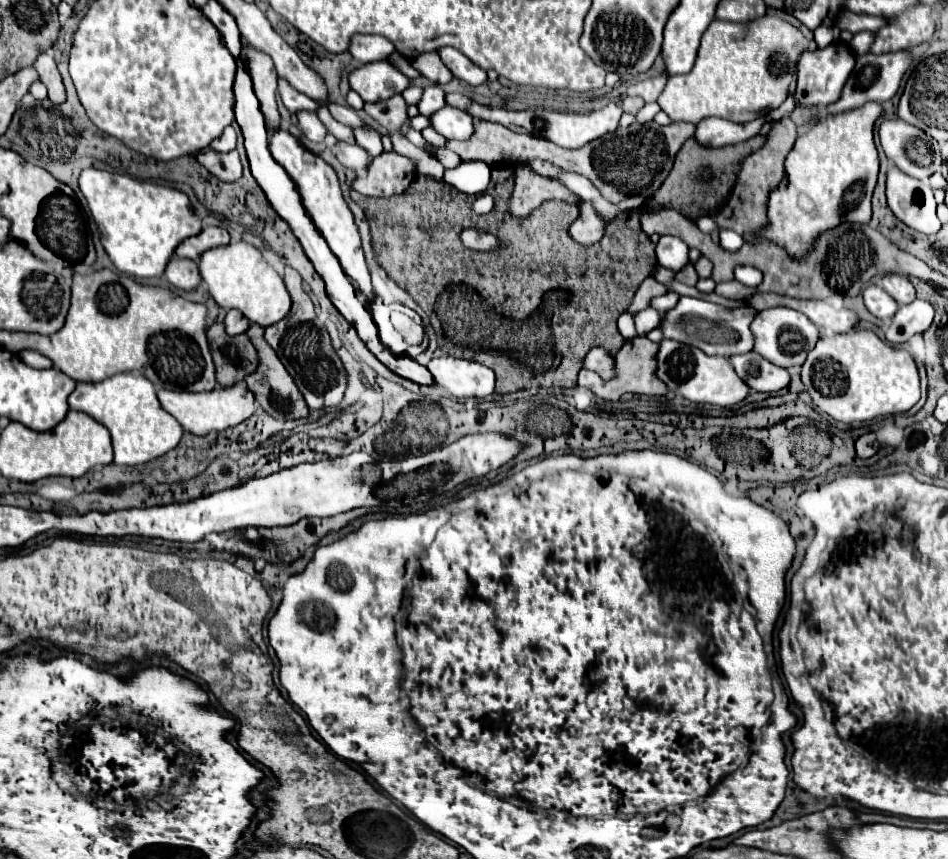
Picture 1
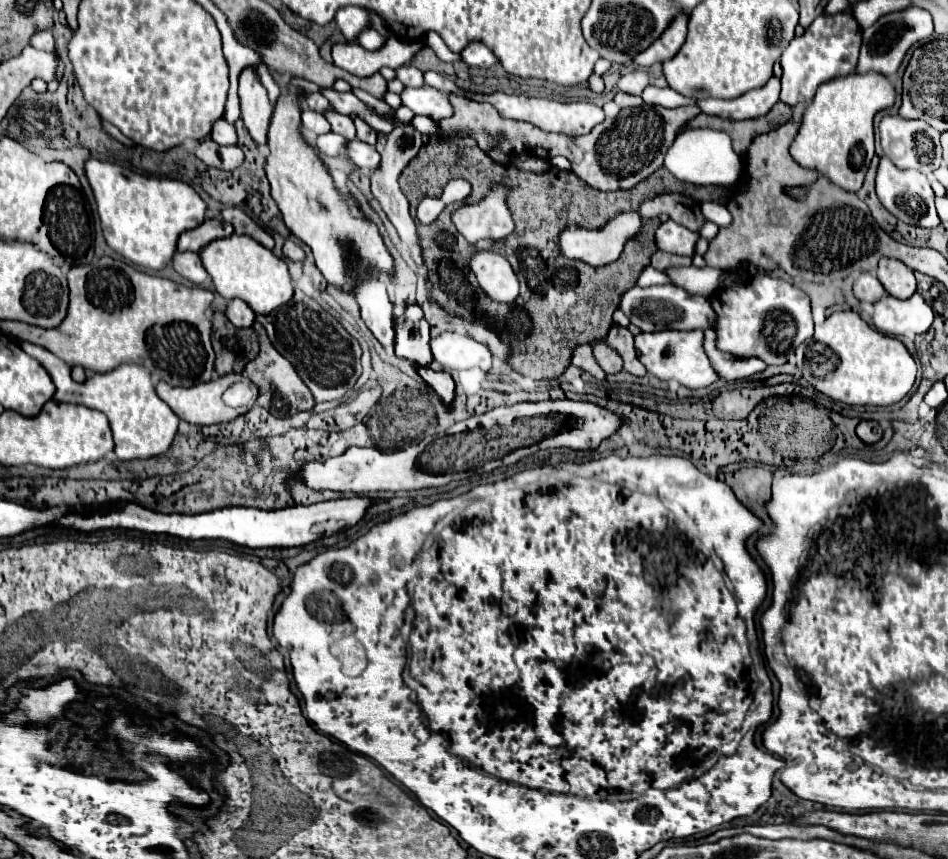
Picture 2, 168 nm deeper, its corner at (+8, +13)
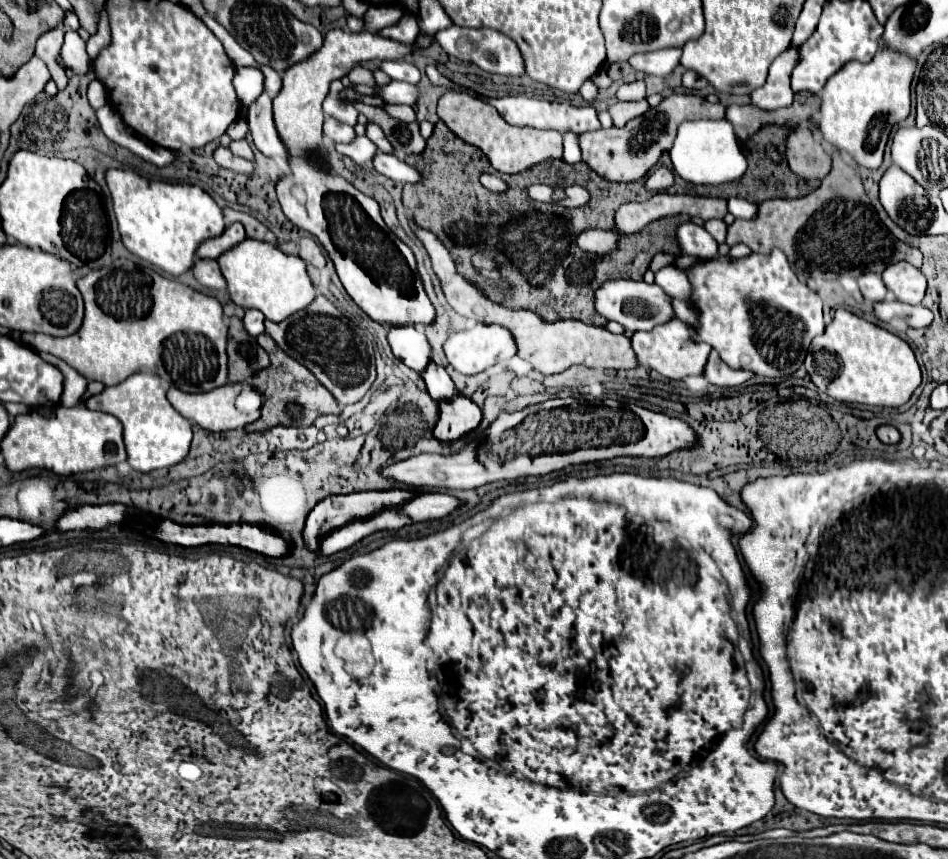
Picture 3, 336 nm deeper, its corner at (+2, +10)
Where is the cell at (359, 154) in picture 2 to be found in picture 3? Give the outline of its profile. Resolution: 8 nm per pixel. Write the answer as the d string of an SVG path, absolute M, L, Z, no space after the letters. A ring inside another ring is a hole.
M379 151L373 157L373 169L379 175L393 179L393 181L399 181L399 183L417 183L421 179L413 167L409 167L403 159L399 159L393 153L381 153Z

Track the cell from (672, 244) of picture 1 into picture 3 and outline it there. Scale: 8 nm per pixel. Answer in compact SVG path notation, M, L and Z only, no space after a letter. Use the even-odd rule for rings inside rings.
M683 223L677 229L677 243L683 255L699 257L699 259L713 259L717 255L715 239L697 223Z

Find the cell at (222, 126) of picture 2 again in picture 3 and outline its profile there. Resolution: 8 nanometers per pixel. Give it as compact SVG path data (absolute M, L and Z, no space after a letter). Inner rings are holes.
M239 139L239 141L231 141L231 143L229 143L229 149L231 149L235 155L239 155L239 157L245 157L245 159L253 161L253 153L251 153L251 147L247 145L247 141L245 141L245 139Z

